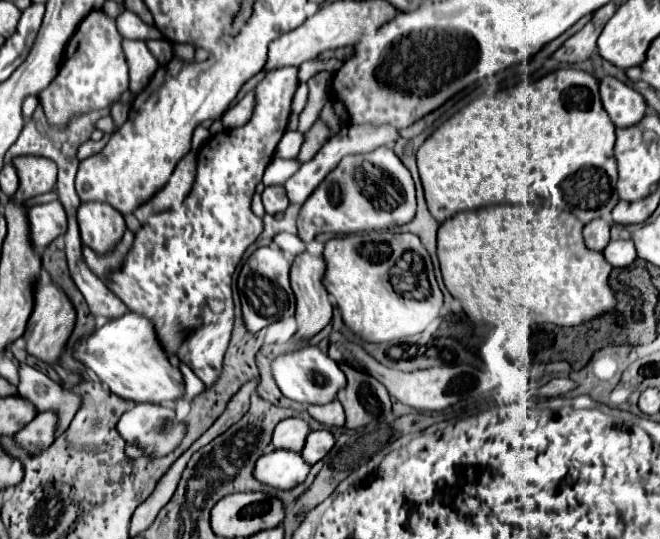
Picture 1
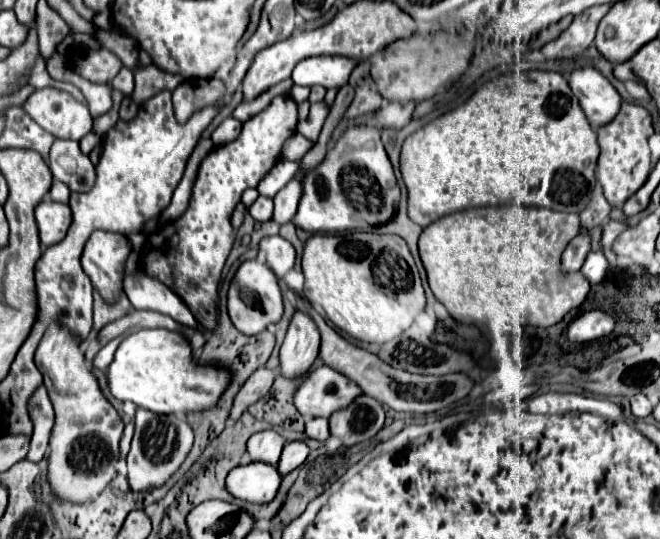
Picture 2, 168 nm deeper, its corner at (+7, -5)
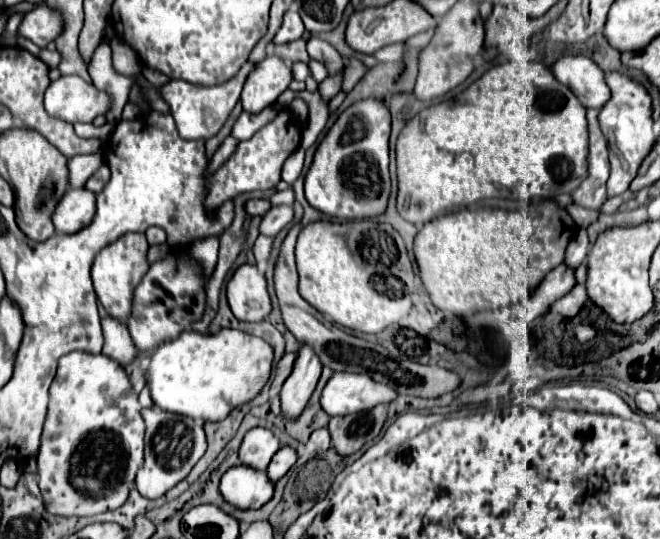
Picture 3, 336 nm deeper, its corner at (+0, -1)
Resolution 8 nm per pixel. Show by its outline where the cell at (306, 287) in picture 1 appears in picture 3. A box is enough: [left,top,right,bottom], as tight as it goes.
[280,345,322,419]

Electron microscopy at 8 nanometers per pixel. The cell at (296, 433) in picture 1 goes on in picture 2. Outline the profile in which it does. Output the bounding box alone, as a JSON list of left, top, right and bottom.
[247,429,287,465]

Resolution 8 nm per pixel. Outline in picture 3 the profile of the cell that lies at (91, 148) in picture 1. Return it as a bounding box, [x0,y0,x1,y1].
[84,165,110,193]

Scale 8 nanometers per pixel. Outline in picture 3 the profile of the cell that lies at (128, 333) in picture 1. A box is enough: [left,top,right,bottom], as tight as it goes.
[148,329,274,421]

